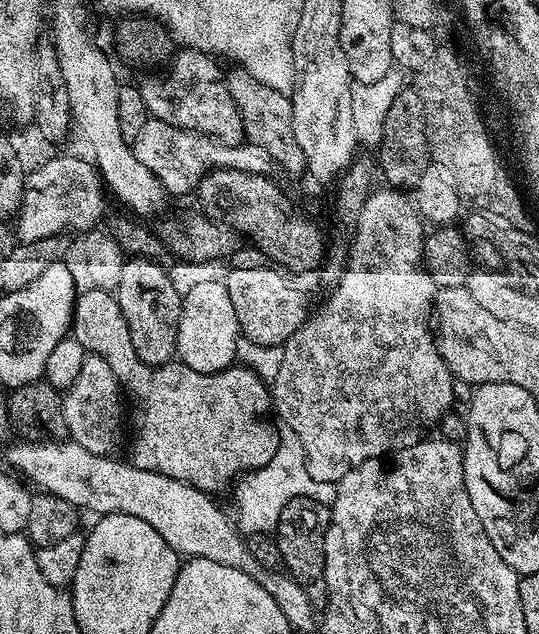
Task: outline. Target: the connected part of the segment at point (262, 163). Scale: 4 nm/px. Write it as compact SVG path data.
M150 117L139 136L131 142L135 159L159 179L166 194L189 193L196 190L201 178L205 176L207 167L215 169L238 169L248 173L268 174L271 162L267 151L248 143L240 145L224 145L214 137L205 137L202 133L192 133L190 129L171 127L171 123L163 123L157 117Z

